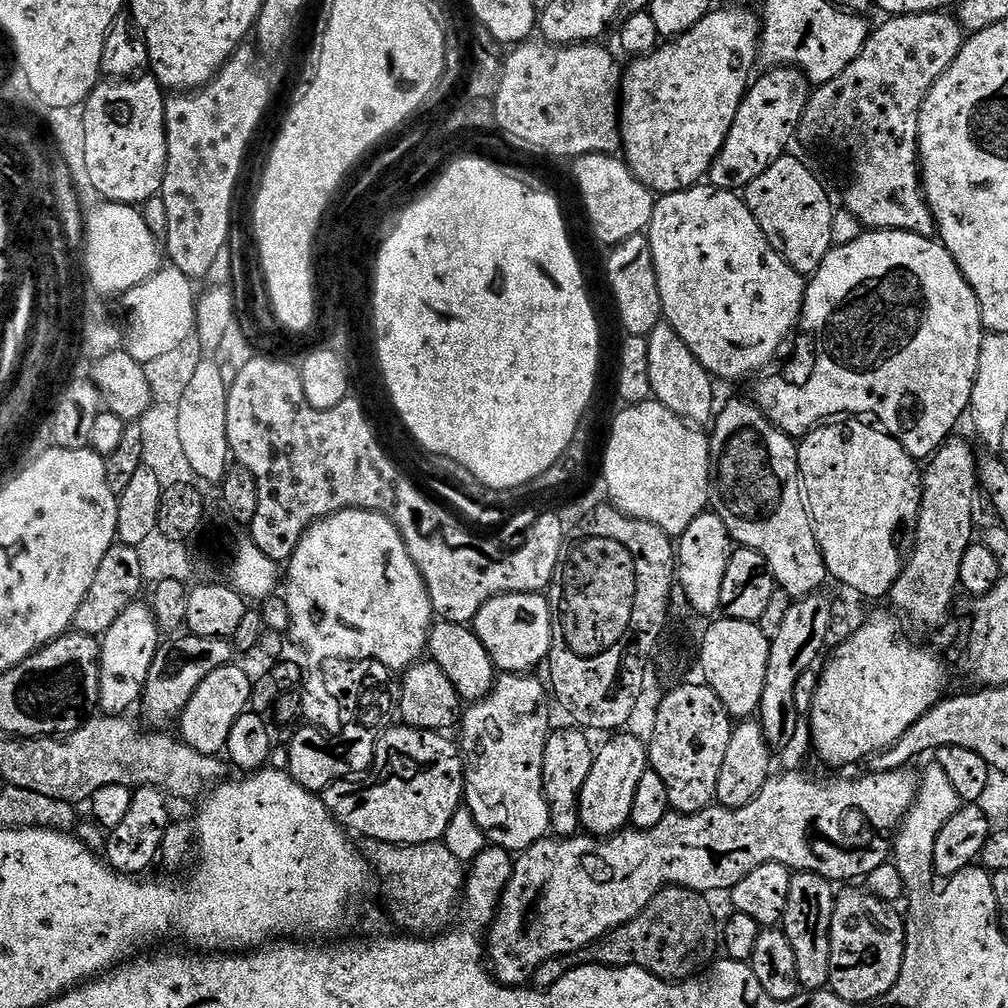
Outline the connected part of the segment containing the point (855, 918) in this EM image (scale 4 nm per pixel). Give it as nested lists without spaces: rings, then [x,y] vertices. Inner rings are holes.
[[[844,886],[844,888],[835,893],[835,904],[831,906],[830,913],[832,913],[832,928],[830,927],[830,935],[833,944],[833,956],[832,956],[832,967],[829,970],[829,980],[828,983],[830,985],[831,991],[836,993],[836,997],[840,1000],[846,1000],[849,1002],[855,1002],[857,1000],[858,1003],[867,1005],[869,1002],[873,1000],[879,1000],[881,996],[887,993],[889,988],[894,987],[894,985],[898,982],[898,975],[901,974],[902,970],[902,962],[904,961],[904,948],[905,942],[907,940],[907,929],[905,921],[897,920],[898,916],[893,908],[895,908],[889,901],[885,901],[880,899],[879,896],[873,894],[871,891],[865,890],[863,892],[860,888],[848,888],[852,886]],[[872,954],[872,960],[870,961],[864,956],[868,956]]]

